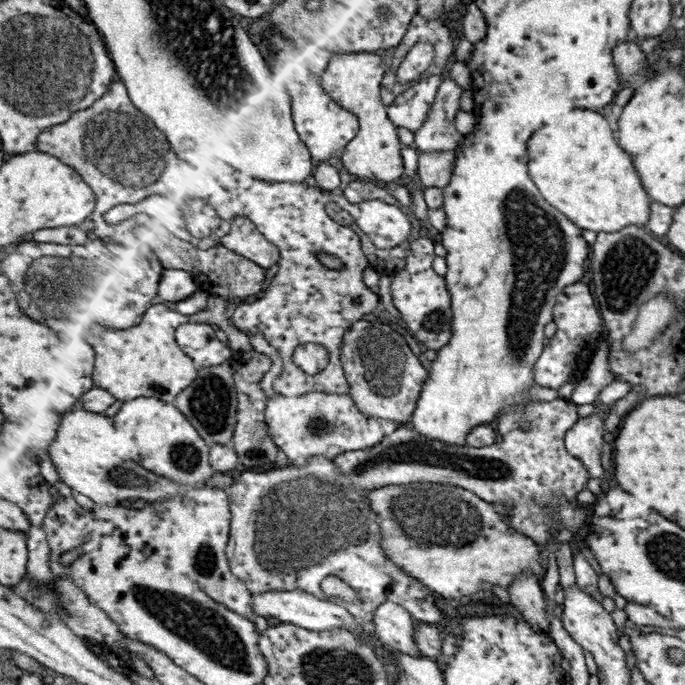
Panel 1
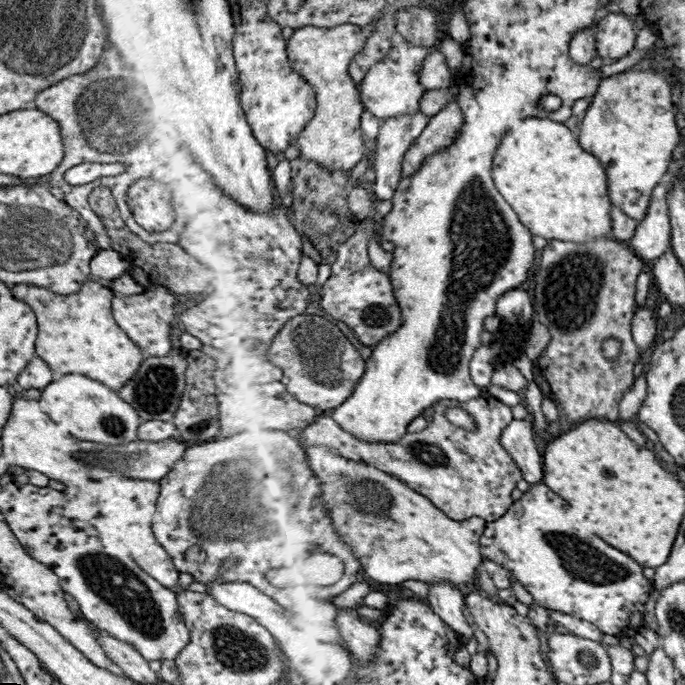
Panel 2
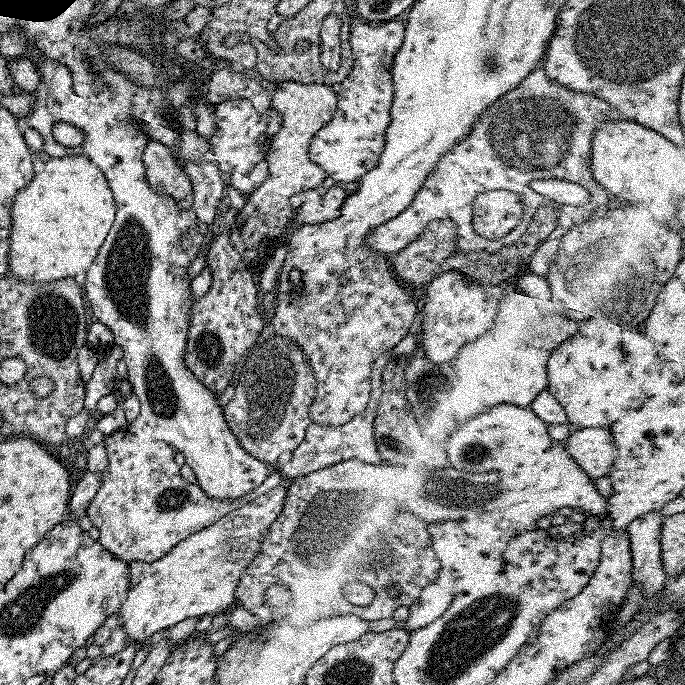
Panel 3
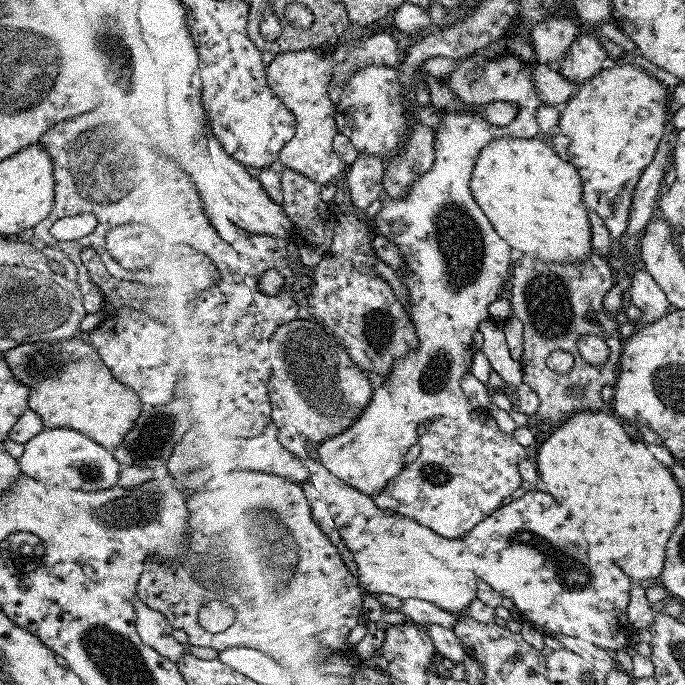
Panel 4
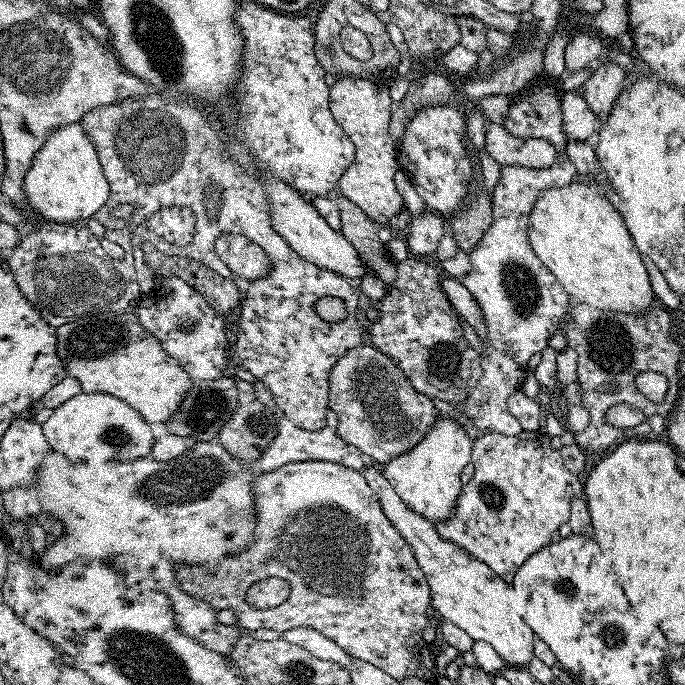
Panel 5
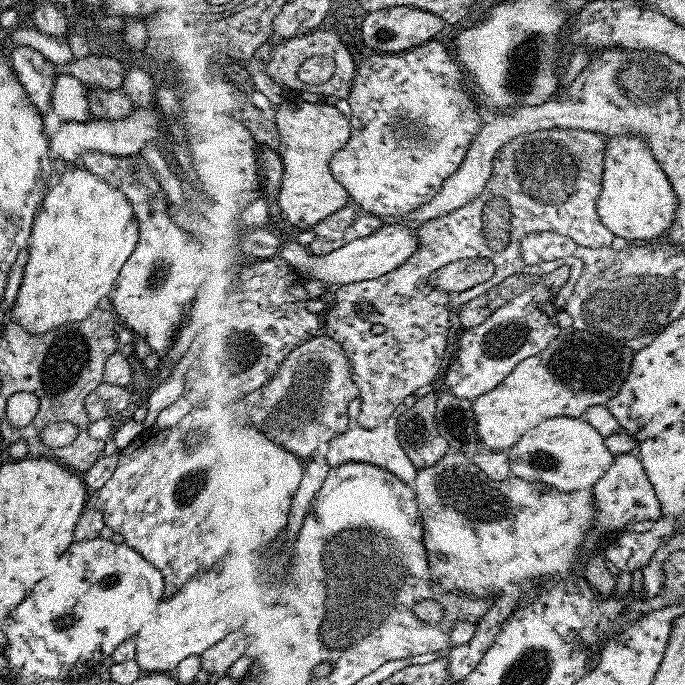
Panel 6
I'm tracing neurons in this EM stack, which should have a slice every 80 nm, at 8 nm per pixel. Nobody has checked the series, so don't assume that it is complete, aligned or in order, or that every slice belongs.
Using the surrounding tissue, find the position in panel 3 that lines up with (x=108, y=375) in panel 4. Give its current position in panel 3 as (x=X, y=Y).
(x=486, y=331)

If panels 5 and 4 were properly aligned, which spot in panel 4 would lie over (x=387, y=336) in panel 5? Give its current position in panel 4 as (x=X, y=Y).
(x=327, y=306)

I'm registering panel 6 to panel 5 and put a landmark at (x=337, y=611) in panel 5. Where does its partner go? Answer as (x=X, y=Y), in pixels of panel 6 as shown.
(x=365, y=642)

